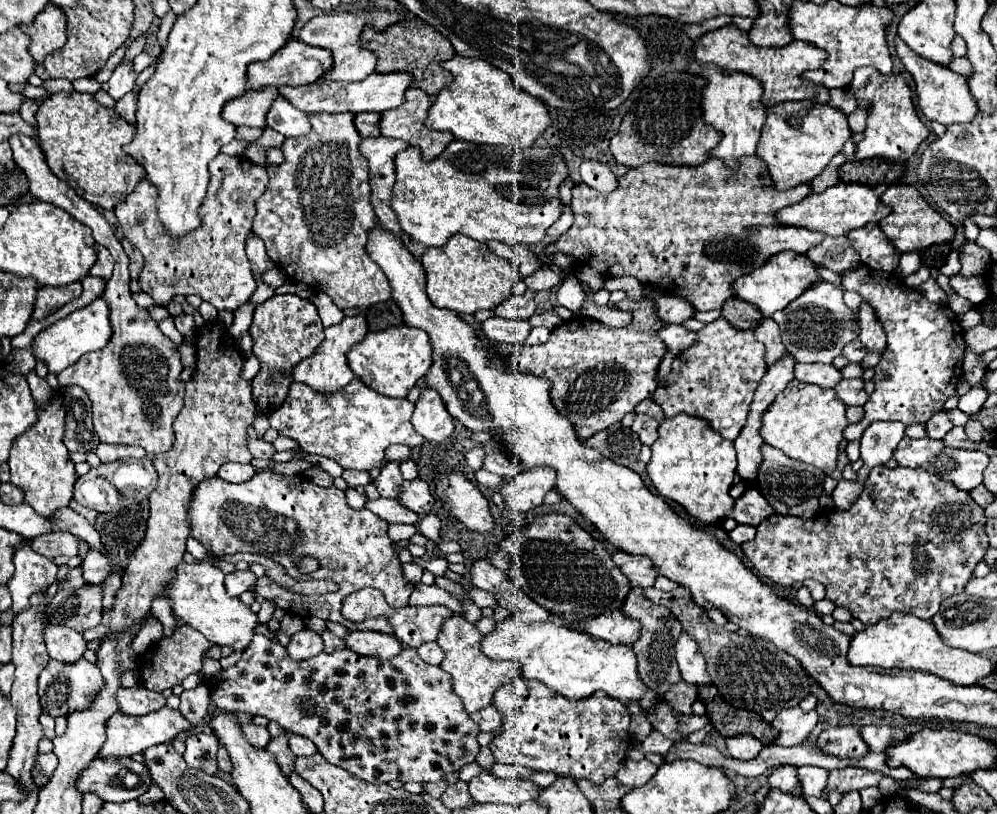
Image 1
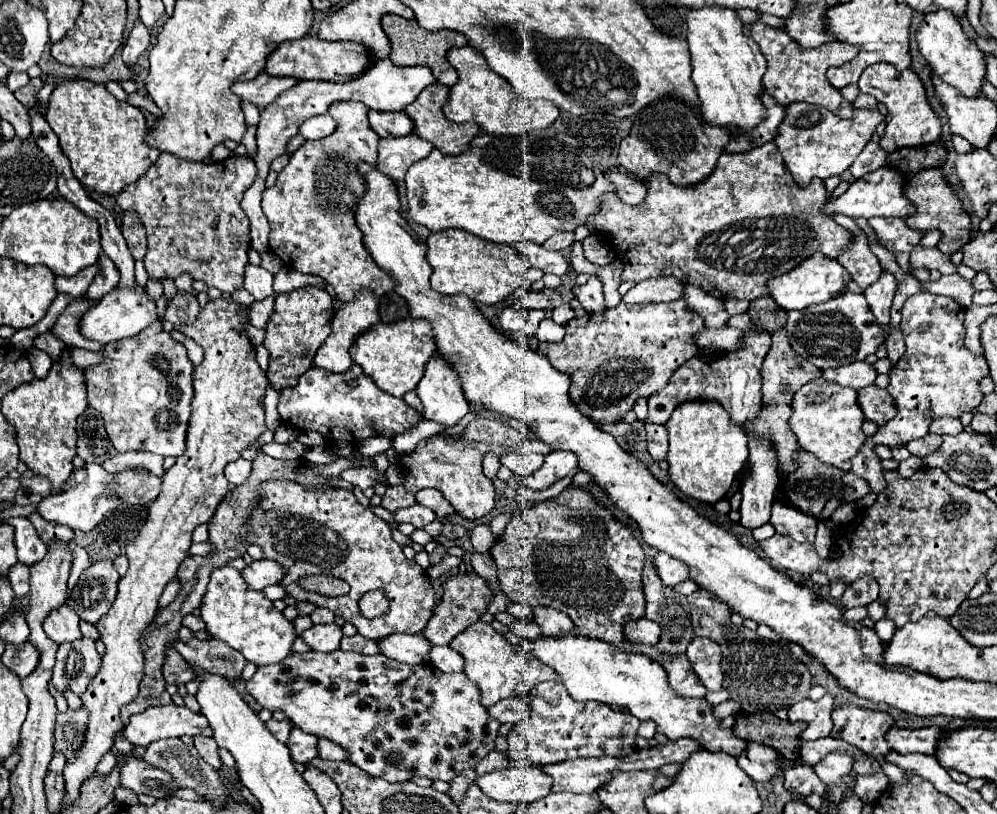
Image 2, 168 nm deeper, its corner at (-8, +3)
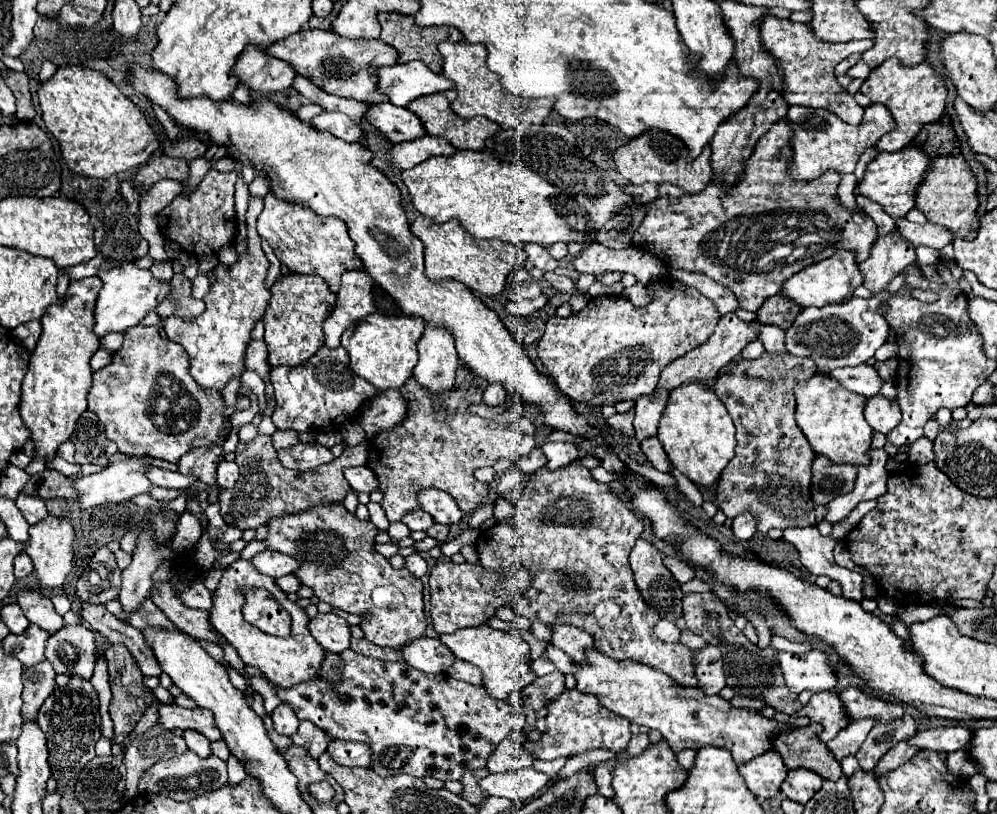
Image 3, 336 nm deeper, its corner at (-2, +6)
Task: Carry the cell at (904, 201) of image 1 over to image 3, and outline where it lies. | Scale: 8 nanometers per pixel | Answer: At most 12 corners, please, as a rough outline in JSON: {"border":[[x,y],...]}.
{"border":[[937,156],[915,206],[955,238],[973,238],[977,178],[963,156]]}

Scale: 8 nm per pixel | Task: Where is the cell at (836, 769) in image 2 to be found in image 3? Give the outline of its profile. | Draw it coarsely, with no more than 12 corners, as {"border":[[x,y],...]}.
{"border":[[855,720],[827,742],[837,760],[855,754],[875,720]]}

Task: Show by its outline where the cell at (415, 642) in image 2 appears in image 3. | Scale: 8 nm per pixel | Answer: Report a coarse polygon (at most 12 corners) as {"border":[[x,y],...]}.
{"border":[[417,638],[401,652],[409,666],[445,674],[455,660],[439,638]]}

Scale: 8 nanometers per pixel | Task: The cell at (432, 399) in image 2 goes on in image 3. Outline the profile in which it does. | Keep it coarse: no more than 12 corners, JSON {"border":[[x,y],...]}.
{"border":[[425,324],[417,382],[429,392],[455,384],[457,350],[449,330]]}

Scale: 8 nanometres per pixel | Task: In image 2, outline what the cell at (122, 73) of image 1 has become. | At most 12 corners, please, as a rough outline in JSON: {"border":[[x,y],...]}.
{"border":[[137,21],[123,47],[127,69],[151,43],[149,31]]}

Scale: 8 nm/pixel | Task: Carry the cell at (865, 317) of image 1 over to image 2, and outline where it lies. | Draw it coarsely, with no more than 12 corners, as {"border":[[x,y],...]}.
{"border":[[883,275],[863,291],[871,313],[889,329],[895,277]]}

